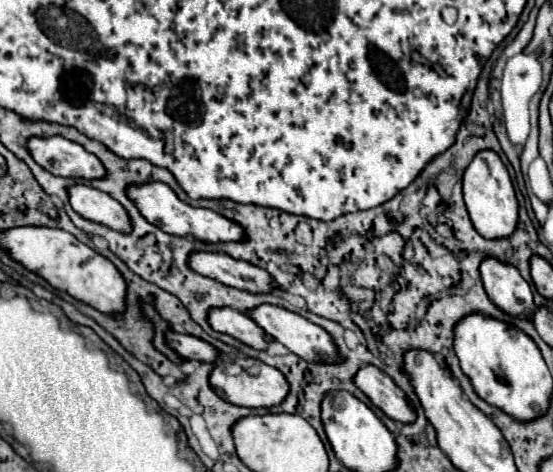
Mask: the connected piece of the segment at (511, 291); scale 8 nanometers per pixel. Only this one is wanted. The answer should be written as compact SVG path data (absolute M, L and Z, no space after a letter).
M485 257L479 265L479 273L483 279L483 287L489 299L509 315L533 313L533 293L529 283L521 277L517 267L511 263L503 263L497 257Z

